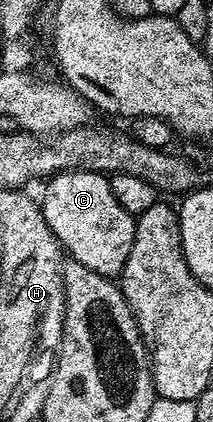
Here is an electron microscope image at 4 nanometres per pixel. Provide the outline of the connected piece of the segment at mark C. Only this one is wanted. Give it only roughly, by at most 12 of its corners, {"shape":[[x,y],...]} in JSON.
{"shape":[[102,173],[55,174],[44,218],[67,256],[119,278],[136,218]]}

